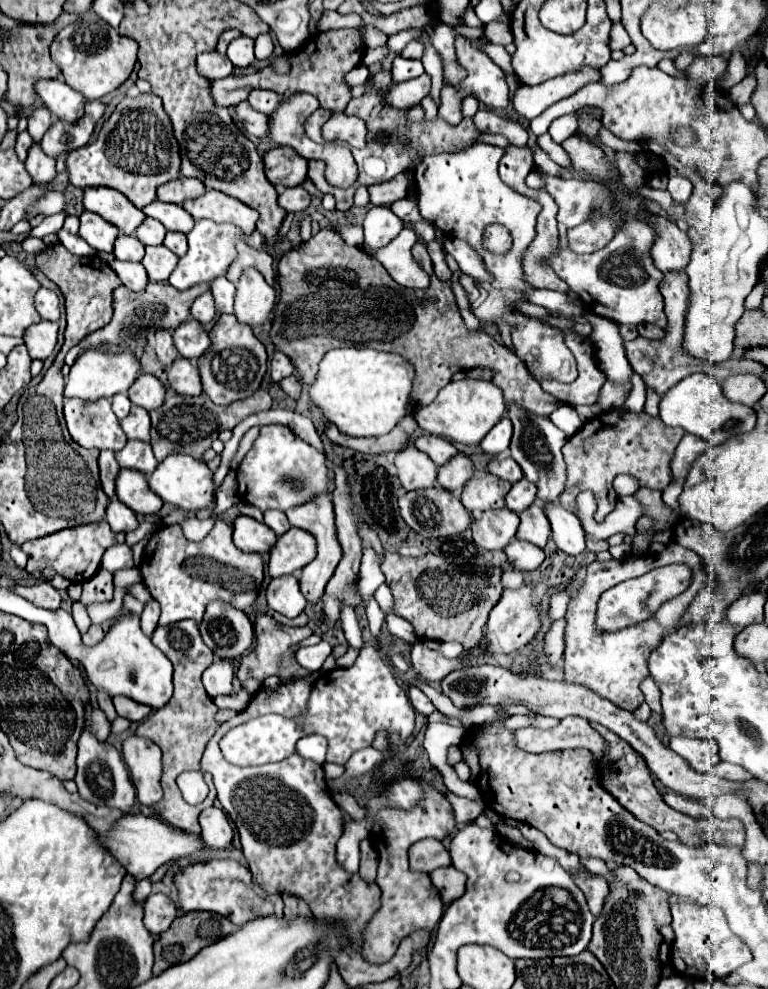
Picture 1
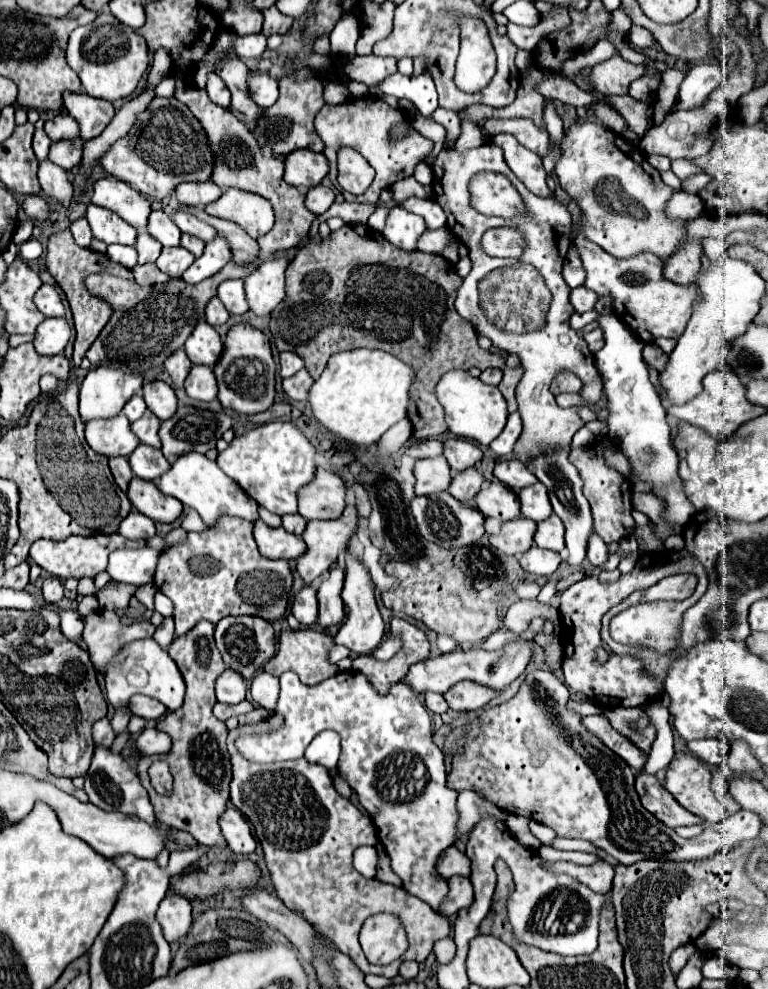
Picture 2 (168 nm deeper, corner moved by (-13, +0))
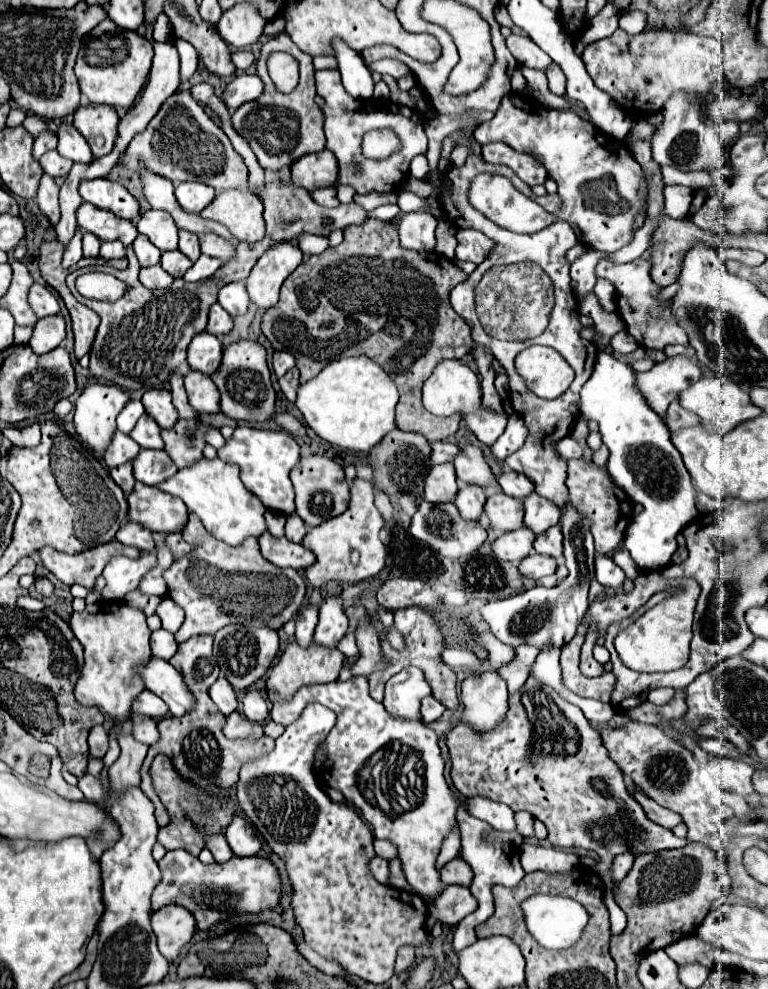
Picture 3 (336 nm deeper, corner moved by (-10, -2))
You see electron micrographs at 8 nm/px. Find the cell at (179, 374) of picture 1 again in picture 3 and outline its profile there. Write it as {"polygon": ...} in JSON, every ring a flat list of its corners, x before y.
{"polygon":[[191,371,185,377,185,391,189,397,189,403,199,413,219,413,219,389,211,381,209,375,203,375,199,371]]}

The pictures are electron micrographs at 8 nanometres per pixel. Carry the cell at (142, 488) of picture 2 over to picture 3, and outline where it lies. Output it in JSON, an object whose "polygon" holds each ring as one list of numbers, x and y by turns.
{"polygon":[[137,483,127,497,127,519,143,525,149,531,177,533,187,525,187,507,183,501,169,497,157,487]]}

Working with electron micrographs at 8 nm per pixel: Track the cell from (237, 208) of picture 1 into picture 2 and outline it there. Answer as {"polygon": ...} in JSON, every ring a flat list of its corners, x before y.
{"polygon":[[226,189,220,199,206,205,204,211,212,217,238,223,252,239,260,239,274,225,272,205,264,197,240,189]]}

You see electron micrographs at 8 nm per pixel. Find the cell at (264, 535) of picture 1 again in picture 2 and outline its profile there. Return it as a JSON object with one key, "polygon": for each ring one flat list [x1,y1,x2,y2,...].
{"polygon":[[260,519,254,523,254,539,266,559,298,559,306,549,302,537,290,535,282,527,268,527]]}

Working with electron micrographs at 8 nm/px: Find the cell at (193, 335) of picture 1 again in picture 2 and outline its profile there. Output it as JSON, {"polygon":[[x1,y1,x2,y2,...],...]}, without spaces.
{"polygon":[[206,321,194,327,190,339,186,341,186,355,196,365,214,365,220,359,222,341,220,335]]}

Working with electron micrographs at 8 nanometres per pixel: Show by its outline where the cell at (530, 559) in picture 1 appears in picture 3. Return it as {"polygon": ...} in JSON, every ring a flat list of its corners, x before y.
{"polygon":[[531,553,527,555,521,563,519,563,519,571,523,577,529,579,541,579,545,575,553,575,557,571,557,563,553,557,545,557,539,553]]}

